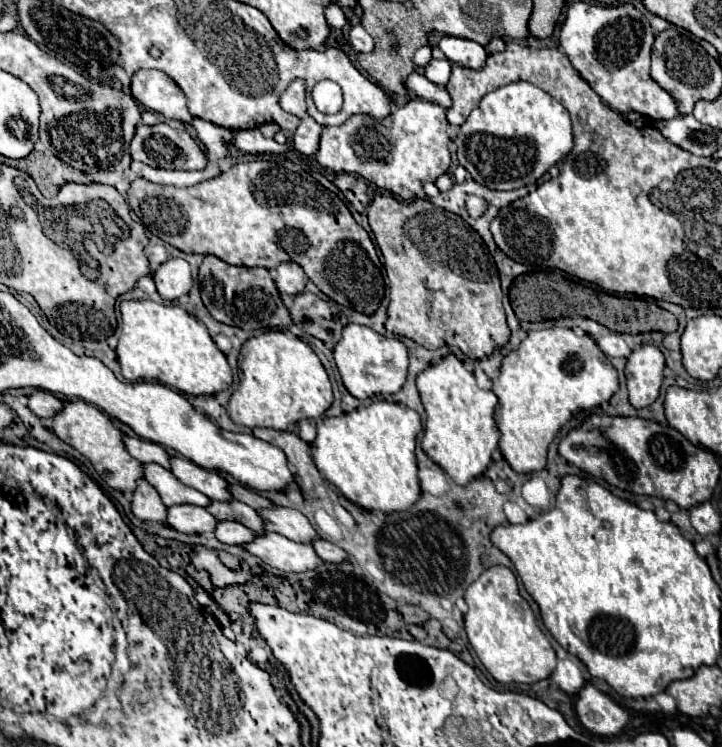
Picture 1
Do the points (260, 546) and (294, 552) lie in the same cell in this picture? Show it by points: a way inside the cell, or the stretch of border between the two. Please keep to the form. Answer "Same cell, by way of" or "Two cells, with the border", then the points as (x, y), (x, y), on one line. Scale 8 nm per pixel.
Same cell, by way of (278, 546)

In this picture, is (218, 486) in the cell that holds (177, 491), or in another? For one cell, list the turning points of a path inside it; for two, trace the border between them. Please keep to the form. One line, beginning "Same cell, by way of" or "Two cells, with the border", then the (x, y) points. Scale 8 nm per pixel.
Two cells, with the border (171, 469), (171, 472), (183, 484), (199, 490), (199, 492), (211, 498), (212, 501)

